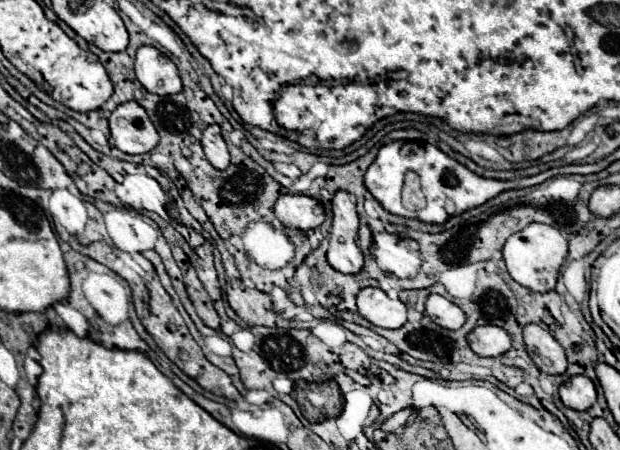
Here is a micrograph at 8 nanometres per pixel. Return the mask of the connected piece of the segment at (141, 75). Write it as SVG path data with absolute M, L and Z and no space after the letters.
M140 46L136 52L136 78L152 94L172 96L182 90L178 68L154 46Z

